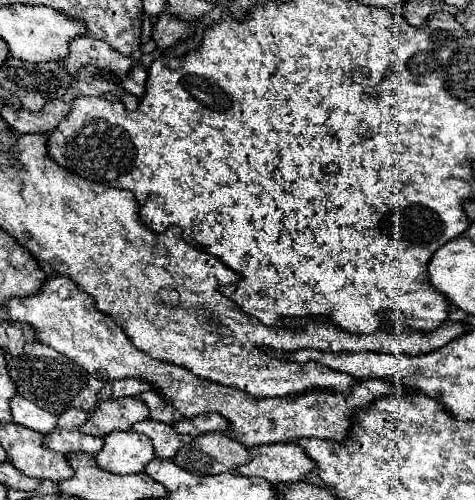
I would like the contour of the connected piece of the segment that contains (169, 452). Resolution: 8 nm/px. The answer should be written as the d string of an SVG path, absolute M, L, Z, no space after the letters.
M145 419L141 423L135 423L131 427L131 431L147 435L153 441L153 451L159 459L173 459L173 455L183 447L185 437L179 435L177 431L173 431L171 425L165 423L157 423L151 419Z

